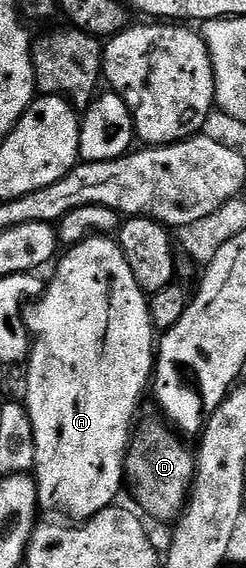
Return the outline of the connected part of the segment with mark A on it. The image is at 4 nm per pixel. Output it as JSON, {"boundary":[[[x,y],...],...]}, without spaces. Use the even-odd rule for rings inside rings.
{"boundary":[[[97,237],[82,241],[76,247],[67,248],[62,258],[55,264],[56,272],[52,280],[47,280],[44,294],[39,296],[36,308],[29,310],[26,315],[26,326],[30,336],[30,350],[26,360],[28,367],[28,388],[22,396],[28,409],[28,416],[34,429],[34,445],[36,446],[36,466],[34,478],[36,481],[36,493],[41,508],[61,507],[73,515],[73,520],[83,521],[91,519],[102,509],[113,506],[117,502],[116,494],[120,486],[126,483],[126,460],[130,440],[133,438],[132,422],[136,419],[136,410],[140,407],[140,398],[144,390],[149,390],[150,380],[154,375],[154,352],[158,347],[158,335],[152,326],[152,312],[150,310],[149,296],[134,281],[134,273],[130,273],[130,265],[126,265],[126,257],[122,253],[119,242],[112,237]]]}

